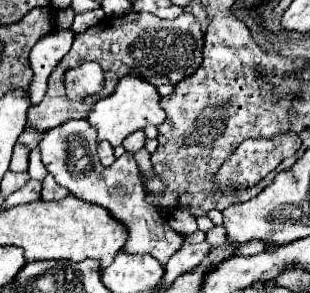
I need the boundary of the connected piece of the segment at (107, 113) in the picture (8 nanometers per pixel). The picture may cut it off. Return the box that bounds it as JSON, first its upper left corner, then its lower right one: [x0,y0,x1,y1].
[87,76,167,146]

